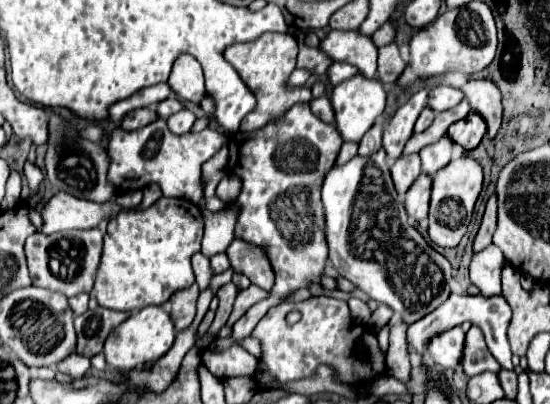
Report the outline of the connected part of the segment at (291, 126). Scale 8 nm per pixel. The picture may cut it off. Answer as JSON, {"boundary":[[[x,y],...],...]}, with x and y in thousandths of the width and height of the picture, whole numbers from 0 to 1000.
{"boundary":[[[533,257],[507,297],[493,297],[471,327],[435,324],[420,337],[413,426],[427,431],[442,465],[427,510],[435,515],[427,574],[431,589],[471,609],[504,683],[489,733],[460,752],[427,802],[424,837],[391,842],[387,871],[409,866],[431,842],[456,827],[464,802],[489,762],[518,748],[533,723],[565,703],[584,703],[587,663],[595,653],[595,594],[587,559],[584,460],[587,436],[605,416],[624,342],[602,307],[584,302],[558,257]]]}

